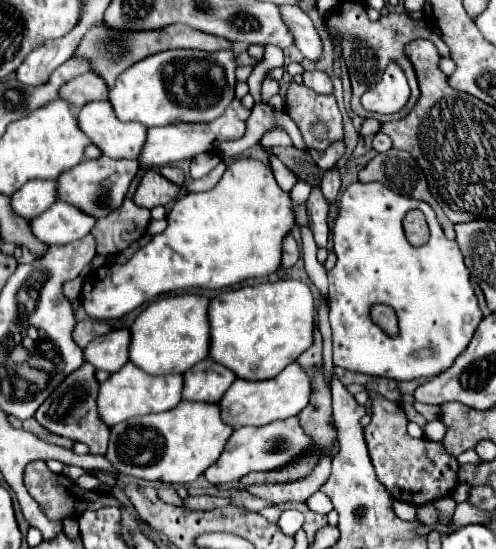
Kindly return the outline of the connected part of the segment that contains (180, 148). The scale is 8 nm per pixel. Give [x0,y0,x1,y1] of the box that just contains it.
[139,98,251,166]

